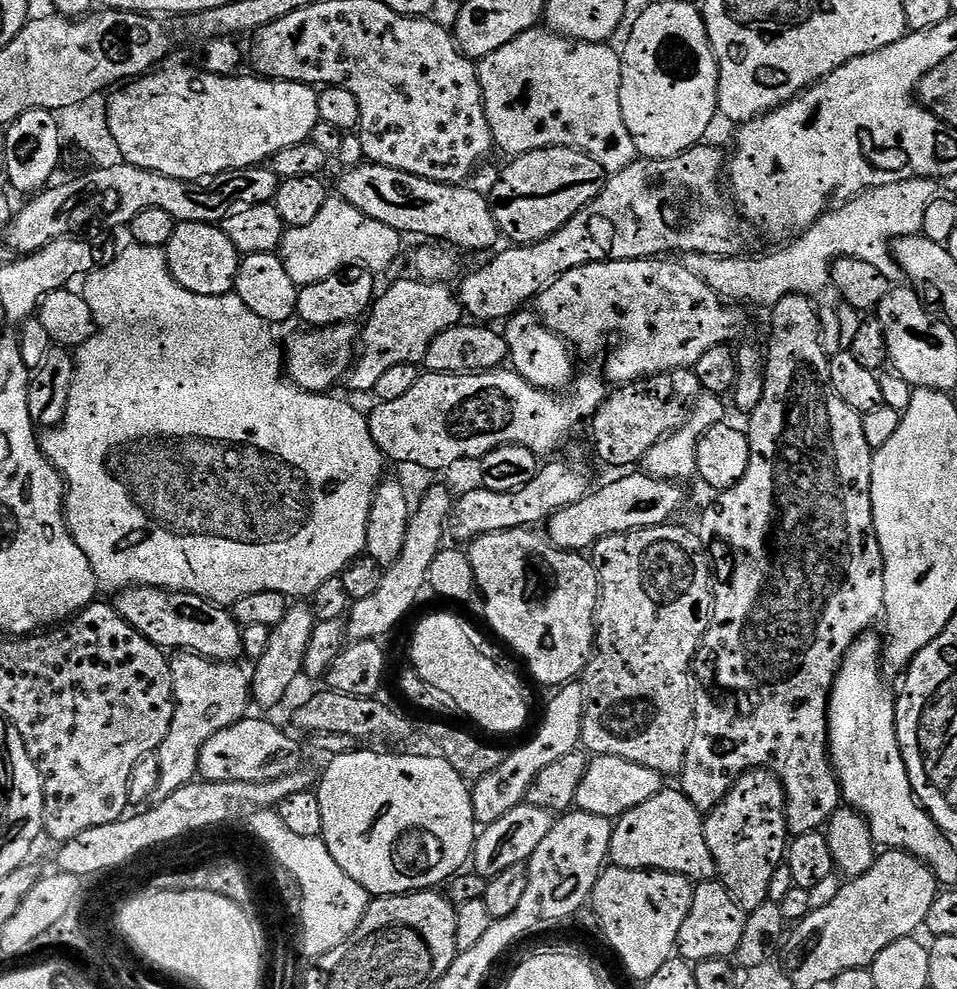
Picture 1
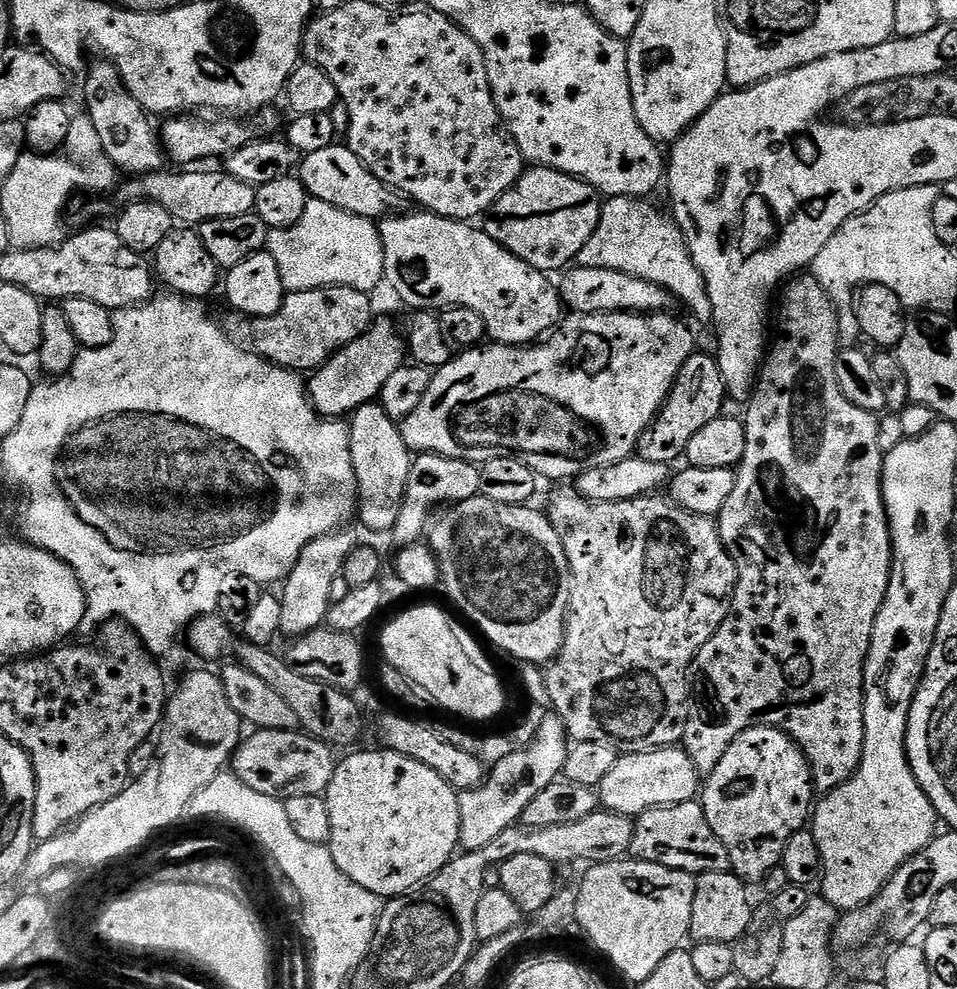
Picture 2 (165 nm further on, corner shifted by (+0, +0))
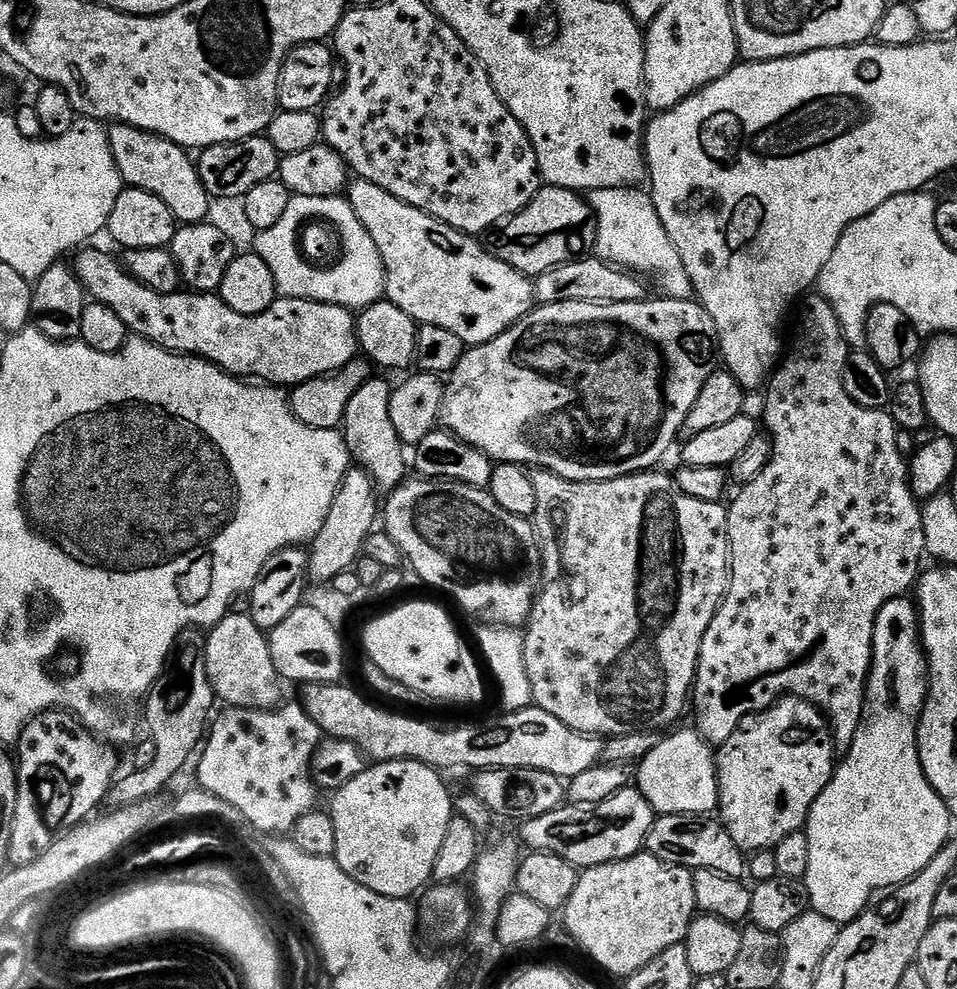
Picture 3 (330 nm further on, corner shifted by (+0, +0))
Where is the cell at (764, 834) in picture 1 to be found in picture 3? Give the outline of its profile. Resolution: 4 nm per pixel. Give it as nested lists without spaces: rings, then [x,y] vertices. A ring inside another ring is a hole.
[[[782,696],[769,708],[763,708],[761,712],[750,712],[746,718],[742,718],[742,722],[734,730],[734,734],[730,734],[730,738],[726,738],[726,742],[719,745],[718,751],[715,753],[716,777],[718,778],[718,790],[720,791],[718,816],[724,829],[728,831],[730,838],[734,838],[734,842],[740,847],[741,852],[751,854],[760,852],[764,848],[773,849],[778,842],[782,842],[782,838],[786,838],[786,834],[794,834],[807,825],[812,804],[818,798],[818,794],[822,794],[822,790],[832,777],[834,771],[832,752],[834,753],[834,741],[828,722],[824,718],[824,713],[819,708],[814,707],[809,700],[802,700],[798,696]]]

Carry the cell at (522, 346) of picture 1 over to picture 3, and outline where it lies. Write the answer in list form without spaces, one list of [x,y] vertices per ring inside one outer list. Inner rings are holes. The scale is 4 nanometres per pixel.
[[[353,179],[347,185],[346,199],[382,254],[386,298],[398,306],[398,310],[406,310],[417,325],[442,326],[442,330],[458,334],[465,346],[475,346],[498,338],[498,334],[513,328],[532,311],[536,304],[533,281],[523,272],[491,256],[479,239],[446,226],[438,218],[394,198],[394,194],[382,190],[382,186],[374,186],[369,180]]]

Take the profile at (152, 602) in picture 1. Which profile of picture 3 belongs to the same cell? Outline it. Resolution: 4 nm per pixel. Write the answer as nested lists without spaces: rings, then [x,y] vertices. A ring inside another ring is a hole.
[[[344,682],[335,684],[303,685],[302,703],[306,714],[318,722],[321,733],[334,740],[345,740],[354,746],[369,761],[416,760],[420,764],[428,764],[437,770],[444,768],[529,768],[530,770],[546,770],[546,774],[554,774],[567,782],[582,774],[582,770],[590,770],[598,762],[604,751],[604,740],[598,736],[587,736],[578,730],[570,730],[554,714],[546,714],[546,710],[538,707],[523,708],[517,712],[504,712],[497,720],[488,720],[485,724],[464,724],[461,728],[435,728],[424,720],[415,720],[412,716],[403,716],[400,712],[387,712],[376,704],[371,704],[360,692],[347,688]]]

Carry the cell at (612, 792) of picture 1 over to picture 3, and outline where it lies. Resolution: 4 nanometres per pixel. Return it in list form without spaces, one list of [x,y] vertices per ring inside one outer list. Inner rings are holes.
[[[695,730],[689,732],[669,731],[638,761],[634,772],[634,784],[639,788],[642,798],[650,802],[653,813],[662,816],[686,814],[702,816],[717,811],[720,802],[718,778],[716,777],[716,758],[713,749]]]

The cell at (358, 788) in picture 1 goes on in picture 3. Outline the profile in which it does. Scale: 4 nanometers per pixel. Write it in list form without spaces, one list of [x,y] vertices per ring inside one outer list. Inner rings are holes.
[[[386,760],[365,767],[358,778],[335,789],[333,796],[336,797],[330,805],[334,818],[334,835],[338,841],[334,858],[342,870],[354,878],[354,882],[374,890],[374,894],[395,900],[408,900],[432,880],[434,861],[438,858],[438,850],[446,839],[446,830],[454,815],[448,784],[440,776],[443,775],[437,769],[416,760]]]

